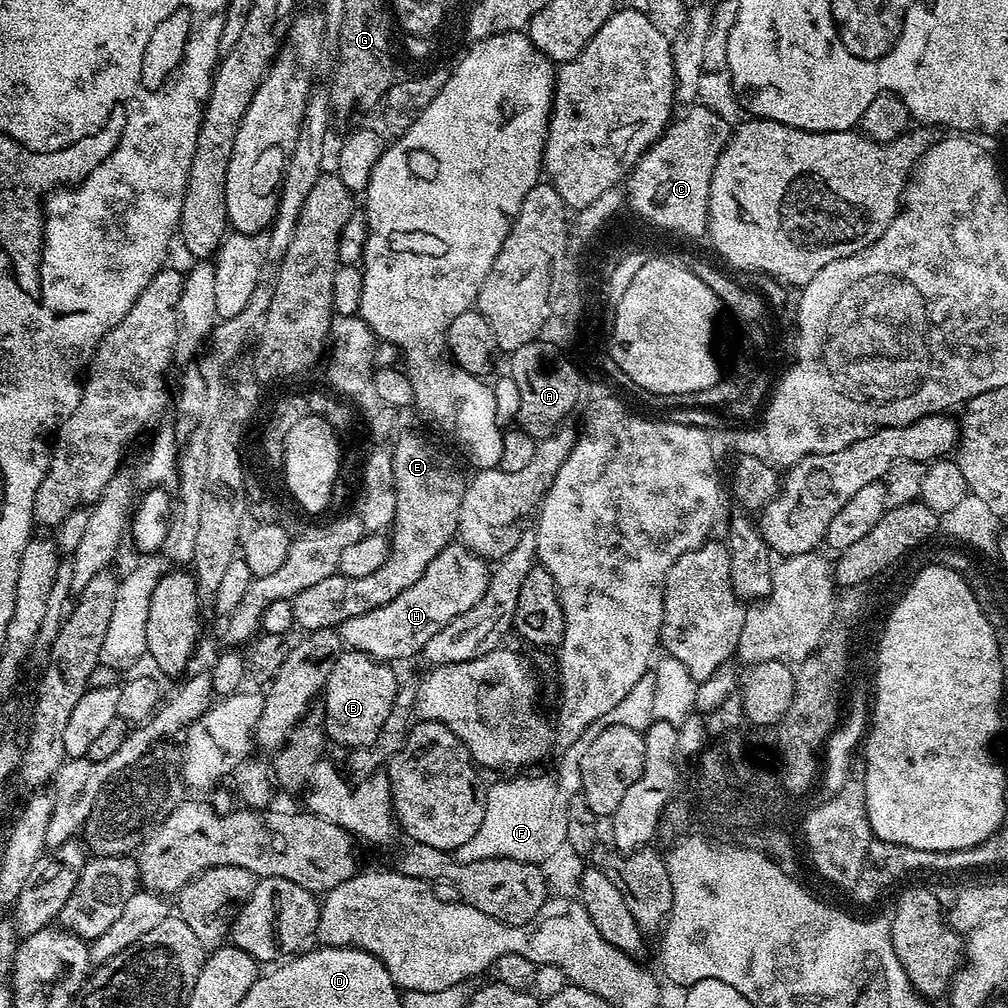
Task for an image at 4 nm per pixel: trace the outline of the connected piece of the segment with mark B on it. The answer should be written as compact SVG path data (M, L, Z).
M341 651L322 693L326 734L333 745L341 744L344 750L368 750L376 743L382 726L386 726L396 693L402 687L392 668L395 667L391 663L361 652Z

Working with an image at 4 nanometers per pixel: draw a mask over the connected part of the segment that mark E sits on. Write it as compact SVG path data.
M412 432L405 436L397 435L391 450L396 509L386 562L382 562L374 574L366 574L366 578L346 578L337 574L322 578L322 582L294 597L291 602L295 627L304 628L300 630L305 633L323 628L339 629L346 618L358 618L358 614L386 606L386 602L398 598L402 590L414 586L414 582L426 574L426 566L430 566L430 562L442 554L444 547L457 539L458 506L462 502L465 481L460 480L451 458L443 456L426 437L415 436Z

